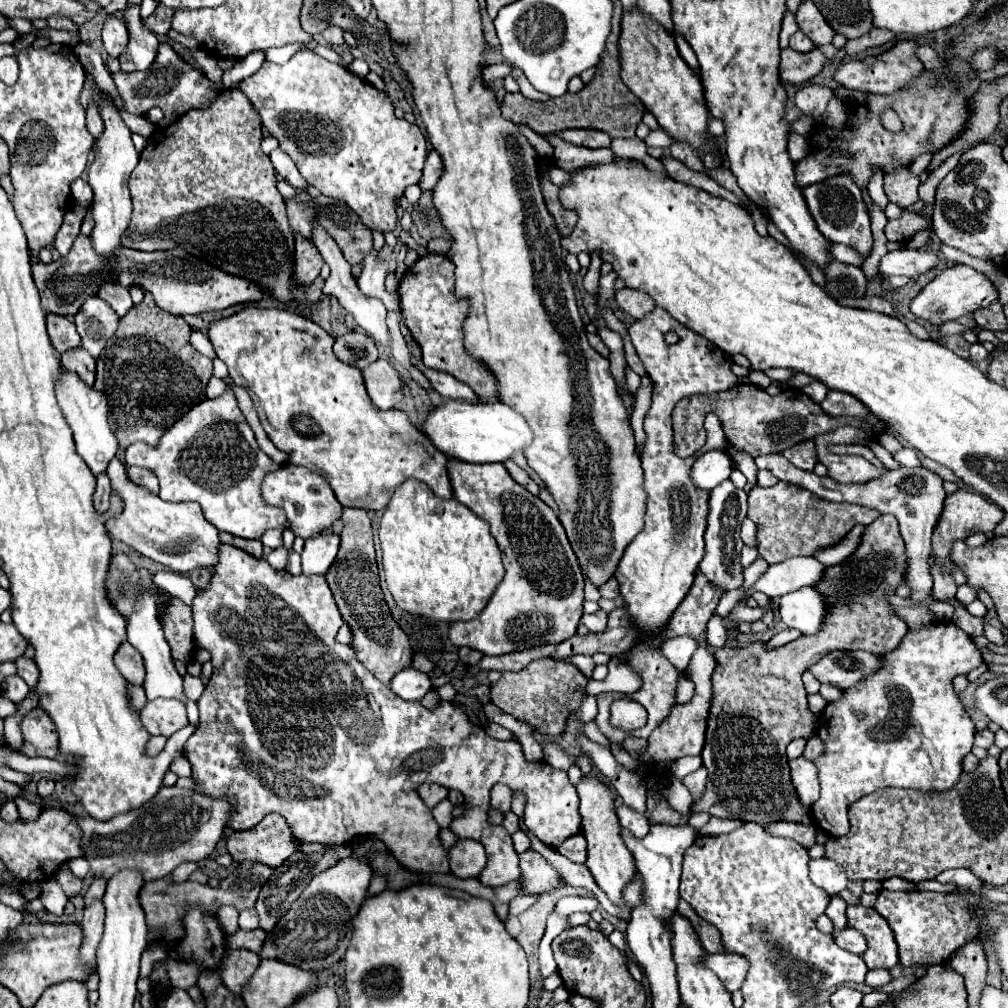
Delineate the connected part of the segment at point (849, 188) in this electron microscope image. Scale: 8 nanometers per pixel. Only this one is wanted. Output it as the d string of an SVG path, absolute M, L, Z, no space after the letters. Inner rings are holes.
M844 174L844 176L836 176L830 178L822 184L810 186L810 192L804 194L806 198L806 206L818 226L818 230L822 232L822 236L828 242L840 242L846 244L850 248L854 248L860 256L868 256L872 250L872 232L870 232L870 218L866 214L864 202L862 202L862 192L860 188L854 184L854 180Z

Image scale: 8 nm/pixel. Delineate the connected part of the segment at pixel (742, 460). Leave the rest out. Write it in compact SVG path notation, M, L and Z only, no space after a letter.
M728 444L728 454L730 454L734 466L748 478L748 488L752 488L756 484L756 472L758 472L758 468L754 464L754 458L750 454L734 448L732 444Z

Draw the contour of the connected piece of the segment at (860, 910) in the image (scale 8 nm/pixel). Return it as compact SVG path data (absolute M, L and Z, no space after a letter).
M862 904L848 906L846 926L864 934L868 950L864 952L866 966L872 968L894 968L898 964L898 944L888 922L874 910Z

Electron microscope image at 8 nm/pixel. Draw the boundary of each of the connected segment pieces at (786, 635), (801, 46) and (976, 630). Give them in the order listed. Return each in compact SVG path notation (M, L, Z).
M788 628L784 631L776 632L764 646L766 646L766 650L774 650L774 646L782 646L786 642L792 642L792 640L796 640L801 635L802 633L800 631Z
M796 32L796 34L792 34L792 38L790 38L790 46L794 48L794 50L798 50L798 52L808 52L808 50L812 50L814 48L814 44L812 44L812 40L804 34L804 32Z
M956 608L952 622L956 622L956 624L958 624L966 634L970 634L970 636L980 636L980 634L984 634L984 632L982 632L984 620L982 620L982 618L974 618L966 608Z

